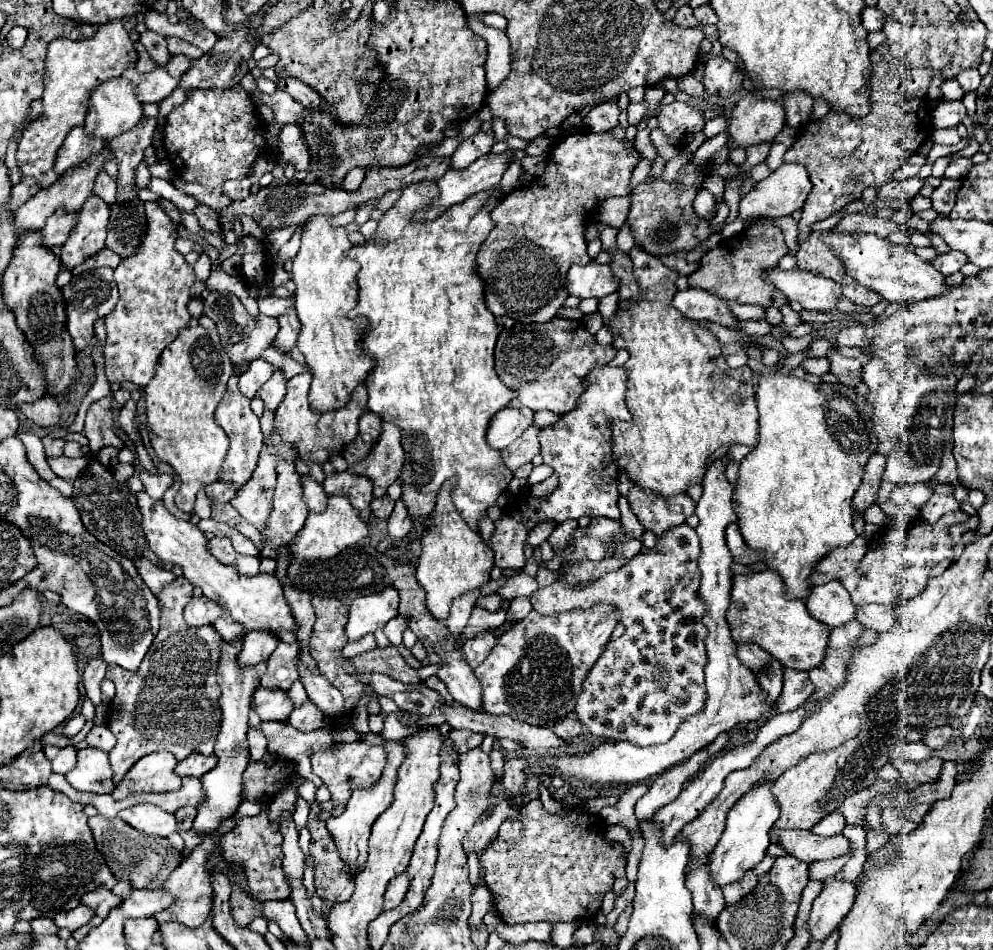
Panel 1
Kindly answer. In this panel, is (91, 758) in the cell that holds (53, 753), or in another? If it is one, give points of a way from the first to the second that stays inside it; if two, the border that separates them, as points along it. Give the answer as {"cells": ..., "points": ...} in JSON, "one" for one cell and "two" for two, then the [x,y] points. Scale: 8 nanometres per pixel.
{"cells":"two","points":[[65,775],[66,773],[68,773],[68,771],[71,771],[76,766],[77,752]]}

